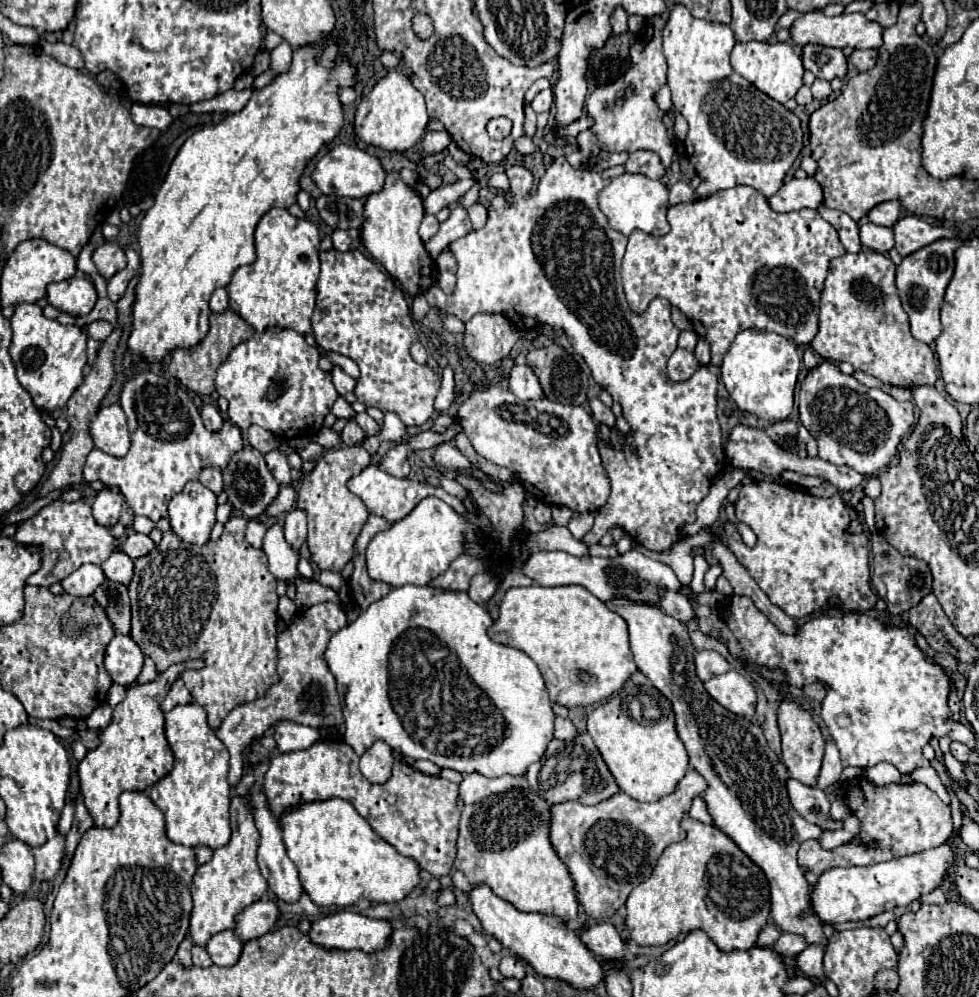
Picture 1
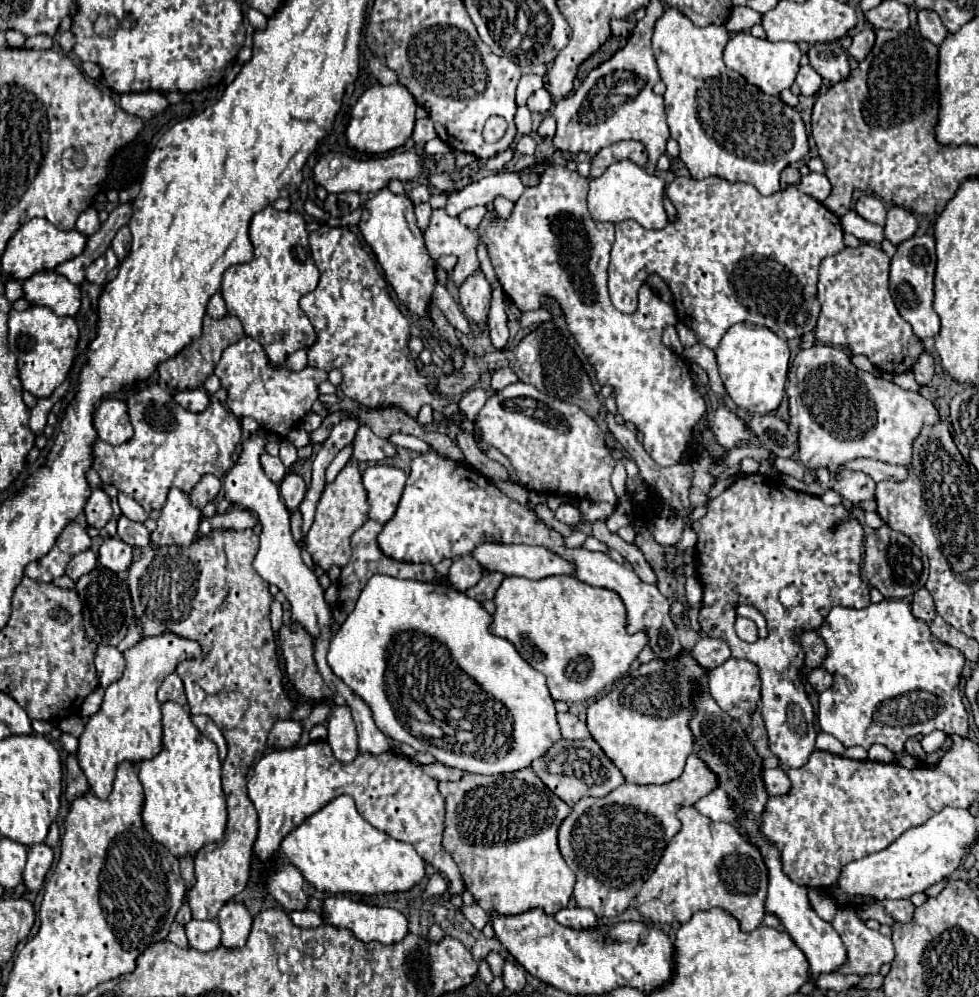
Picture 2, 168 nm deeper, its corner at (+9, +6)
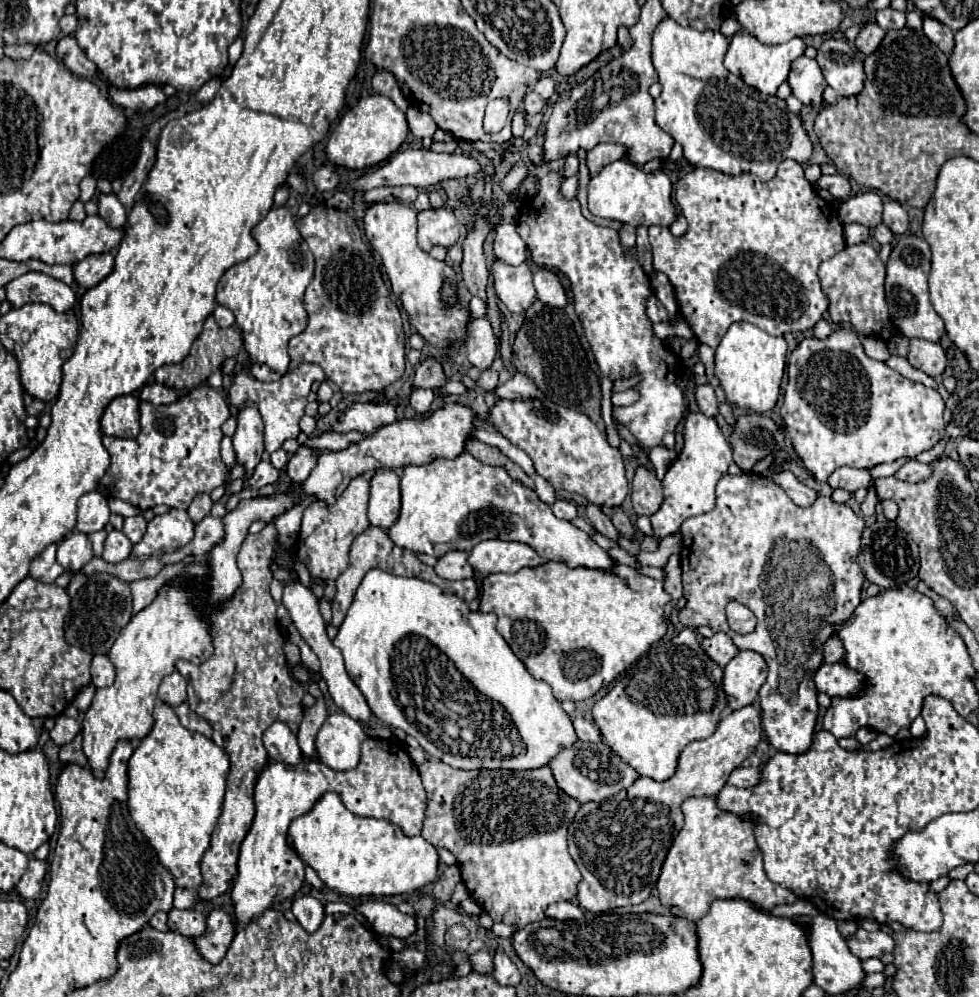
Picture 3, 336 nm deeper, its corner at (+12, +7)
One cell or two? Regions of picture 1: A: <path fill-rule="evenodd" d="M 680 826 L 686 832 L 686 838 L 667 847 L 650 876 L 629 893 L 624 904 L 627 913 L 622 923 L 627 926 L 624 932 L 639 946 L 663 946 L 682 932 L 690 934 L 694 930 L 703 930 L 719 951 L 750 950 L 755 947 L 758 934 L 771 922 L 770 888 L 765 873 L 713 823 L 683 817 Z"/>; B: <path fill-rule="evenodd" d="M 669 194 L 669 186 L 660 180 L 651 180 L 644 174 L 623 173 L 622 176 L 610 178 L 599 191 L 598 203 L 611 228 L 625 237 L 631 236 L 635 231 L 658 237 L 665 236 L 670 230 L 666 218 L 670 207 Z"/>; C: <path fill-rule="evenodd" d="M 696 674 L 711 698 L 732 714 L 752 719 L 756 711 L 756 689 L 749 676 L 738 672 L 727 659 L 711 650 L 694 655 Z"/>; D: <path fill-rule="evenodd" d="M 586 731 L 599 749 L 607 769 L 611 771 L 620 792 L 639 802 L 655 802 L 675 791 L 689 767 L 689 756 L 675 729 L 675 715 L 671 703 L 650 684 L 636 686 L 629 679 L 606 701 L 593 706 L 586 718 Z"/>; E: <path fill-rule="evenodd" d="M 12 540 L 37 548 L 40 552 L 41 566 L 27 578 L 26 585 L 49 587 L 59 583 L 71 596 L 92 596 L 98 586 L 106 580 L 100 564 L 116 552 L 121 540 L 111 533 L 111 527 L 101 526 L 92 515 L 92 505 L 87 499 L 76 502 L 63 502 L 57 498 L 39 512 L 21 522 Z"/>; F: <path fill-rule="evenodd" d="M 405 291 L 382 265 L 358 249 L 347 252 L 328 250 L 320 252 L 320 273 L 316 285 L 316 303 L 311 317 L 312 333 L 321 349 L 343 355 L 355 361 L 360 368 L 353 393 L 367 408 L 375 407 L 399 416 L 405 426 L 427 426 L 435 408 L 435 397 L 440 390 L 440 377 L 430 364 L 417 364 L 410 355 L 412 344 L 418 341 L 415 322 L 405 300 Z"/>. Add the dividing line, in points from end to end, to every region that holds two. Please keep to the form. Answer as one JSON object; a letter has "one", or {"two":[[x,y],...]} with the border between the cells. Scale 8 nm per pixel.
{"A":"one","B":"one","C":{"two":[[733,668],[710,677],[704,683]]},"D":"one","E":{"two":[[99,565],[83,563],[69,573],[60,583]]},"F":"one"}

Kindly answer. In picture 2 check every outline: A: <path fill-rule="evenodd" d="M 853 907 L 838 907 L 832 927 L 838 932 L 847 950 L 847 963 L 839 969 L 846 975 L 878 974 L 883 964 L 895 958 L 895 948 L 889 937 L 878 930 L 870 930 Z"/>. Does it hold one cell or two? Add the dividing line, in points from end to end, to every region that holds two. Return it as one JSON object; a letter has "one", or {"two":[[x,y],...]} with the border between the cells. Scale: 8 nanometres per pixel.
{"A":"one"}

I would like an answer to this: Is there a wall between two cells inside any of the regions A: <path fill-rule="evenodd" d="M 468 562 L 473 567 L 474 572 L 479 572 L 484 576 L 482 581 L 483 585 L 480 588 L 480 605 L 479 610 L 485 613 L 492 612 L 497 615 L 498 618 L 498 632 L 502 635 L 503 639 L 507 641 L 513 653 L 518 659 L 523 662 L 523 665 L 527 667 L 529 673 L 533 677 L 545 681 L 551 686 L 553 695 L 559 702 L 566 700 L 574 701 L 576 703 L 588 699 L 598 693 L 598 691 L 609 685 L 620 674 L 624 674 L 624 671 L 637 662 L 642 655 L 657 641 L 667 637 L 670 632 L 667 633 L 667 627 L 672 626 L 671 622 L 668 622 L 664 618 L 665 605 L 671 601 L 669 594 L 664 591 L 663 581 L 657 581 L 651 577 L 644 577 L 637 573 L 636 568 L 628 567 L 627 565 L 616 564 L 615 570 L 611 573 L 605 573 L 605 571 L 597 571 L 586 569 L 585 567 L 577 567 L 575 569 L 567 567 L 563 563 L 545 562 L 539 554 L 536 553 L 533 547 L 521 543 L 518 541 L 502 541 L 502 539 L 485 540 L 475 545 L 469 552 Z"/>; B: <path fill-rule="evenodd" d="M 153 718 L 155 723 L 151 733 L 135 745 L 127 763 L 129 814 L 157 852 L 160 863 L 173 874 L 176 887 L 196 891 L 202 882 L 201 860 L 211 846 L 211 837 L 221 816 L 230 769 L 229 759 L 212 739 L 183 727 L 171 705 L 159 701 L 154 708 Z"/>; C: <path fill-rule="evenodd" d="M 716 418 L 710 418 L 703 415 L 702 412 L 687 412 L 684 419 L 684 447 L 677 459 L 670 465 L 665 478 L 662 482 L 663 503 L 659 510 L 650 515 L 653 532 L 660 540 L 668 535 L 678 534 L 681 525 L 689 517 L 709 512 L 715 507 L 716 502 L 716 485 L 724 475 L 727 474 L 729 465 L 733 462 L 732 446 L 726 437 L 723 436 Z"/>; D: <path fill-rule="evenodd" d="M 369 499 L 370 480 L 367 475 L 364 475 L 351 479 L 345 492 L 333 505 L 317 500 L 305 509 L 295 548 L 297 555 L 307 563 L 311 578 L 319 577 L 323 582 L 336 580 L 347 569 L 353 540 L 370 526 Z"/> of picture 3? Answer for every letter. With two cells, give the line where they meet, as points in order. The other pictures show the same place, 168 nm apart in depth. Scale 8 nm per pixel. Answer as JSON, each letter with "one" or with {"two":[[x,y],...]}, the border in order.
{"A":{"two":[[546,562],[533,567],[523,567],[512,573],[494,572],[484,576]]},"B":"one","C":"one","D":"one"}

